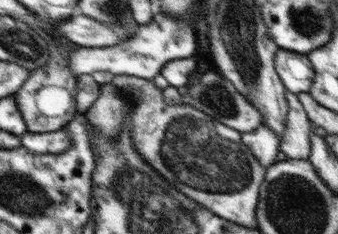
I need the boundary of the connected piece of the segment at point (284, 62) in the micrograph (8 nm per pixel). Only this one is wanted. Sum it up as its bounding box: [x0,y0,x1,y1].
[274,48,315,94]

